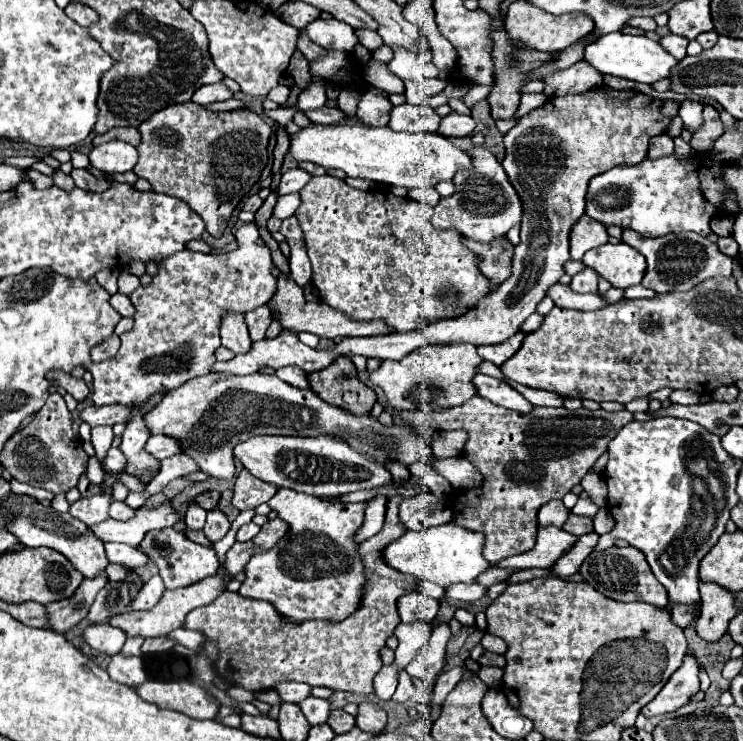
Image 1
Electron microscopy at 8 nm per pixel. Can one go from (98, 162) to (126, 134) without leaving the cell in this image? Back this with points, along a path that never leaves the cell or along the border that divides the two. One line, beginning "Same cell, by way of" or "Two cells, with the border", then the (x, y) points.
Two cells, with the border (94, 146), (98, 146), (102, 143), (113, 141), (116, 139), (126, 141), (126, 143), (131, 143), (132, 145), (136, 146)

